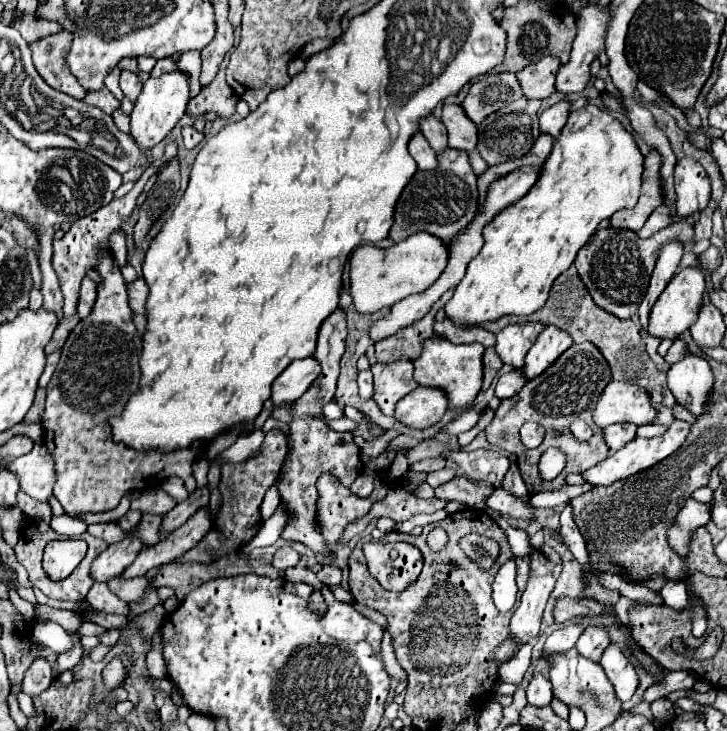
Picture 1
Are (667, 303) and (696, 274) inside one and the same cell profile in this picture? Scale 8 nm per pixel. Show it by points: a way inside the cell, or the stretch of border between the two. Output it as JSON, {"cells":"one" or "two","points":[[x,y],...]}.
{"cells":"one","points":[[682,287]]}

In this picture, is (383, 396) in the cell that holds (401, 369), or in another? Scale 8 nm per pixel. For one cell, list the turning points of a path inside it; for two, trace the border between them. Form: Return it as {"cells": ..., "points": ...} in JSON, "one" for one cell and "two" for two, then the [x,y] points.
{"cells":"one","points":[[395,383]]}

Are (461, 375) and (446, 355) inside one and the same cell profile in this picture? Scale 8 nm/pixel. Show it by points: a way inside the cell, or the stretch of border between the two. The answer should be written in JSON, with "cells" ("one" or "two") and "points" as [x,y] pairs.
{"cells":"one","points":[[452,366]]}

